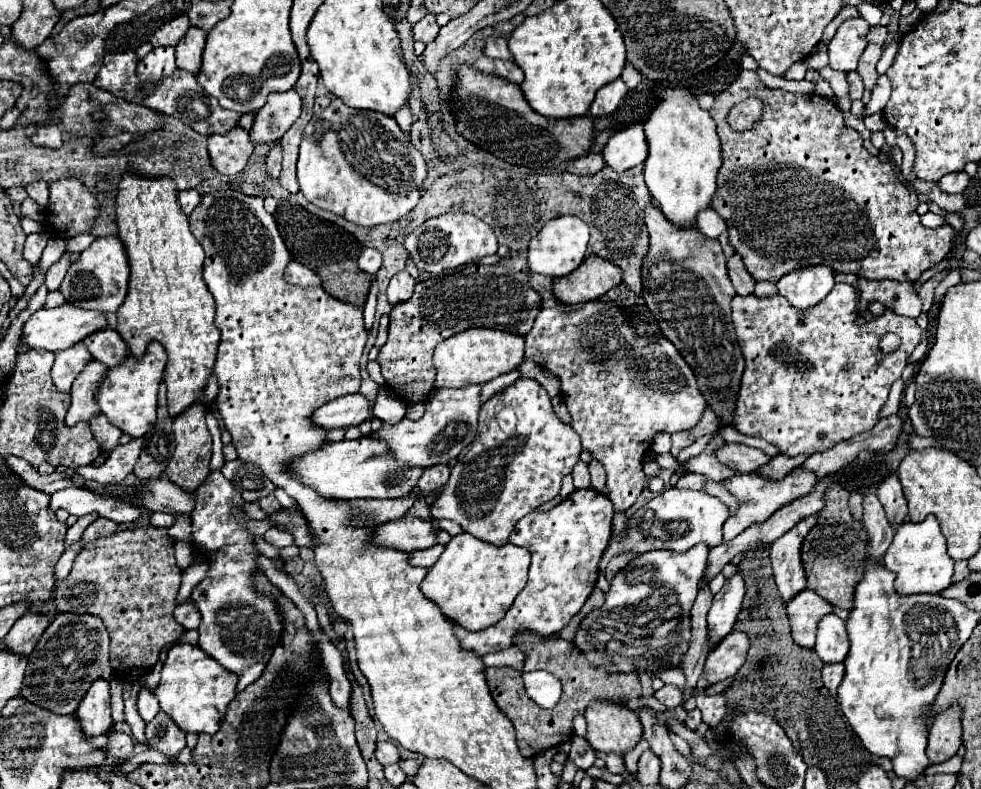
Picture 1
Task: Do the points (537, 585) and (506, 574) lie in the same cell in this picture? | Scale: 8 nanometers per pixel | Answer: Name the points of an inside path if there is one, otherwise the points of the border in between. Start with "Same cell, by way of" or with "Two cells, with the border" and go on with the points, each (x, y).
Two cells, with the border (451, 621), (456, 621), (466, 630), (475, 632), (498, 623), (505, 616), (515, 597), (527, 585), (530, 567), (530, 551), (508, 542)

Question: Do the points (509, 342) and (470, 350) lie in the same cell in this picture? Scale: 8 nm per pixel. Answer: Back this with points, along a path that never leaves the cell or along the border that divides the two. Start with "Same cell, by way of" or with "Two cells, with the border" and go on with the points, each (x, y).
Same cell, by way of (489, 349)

